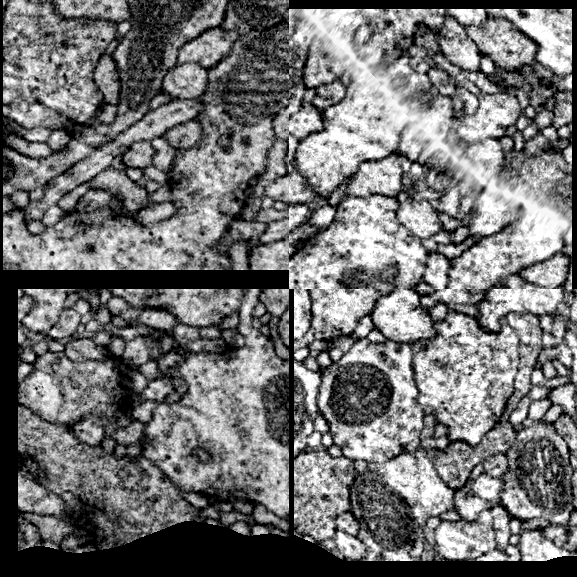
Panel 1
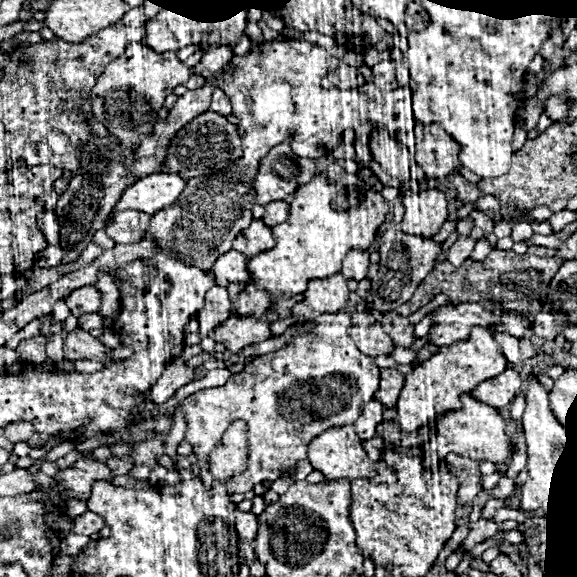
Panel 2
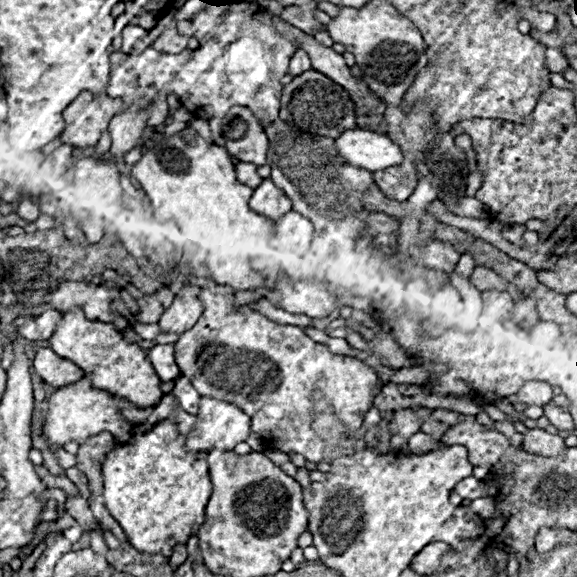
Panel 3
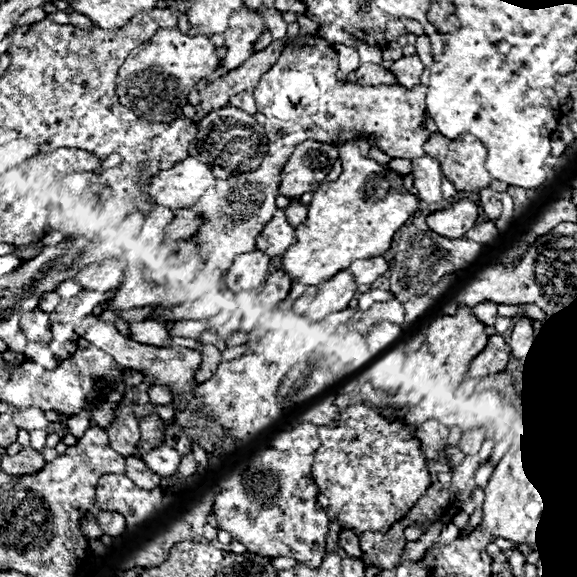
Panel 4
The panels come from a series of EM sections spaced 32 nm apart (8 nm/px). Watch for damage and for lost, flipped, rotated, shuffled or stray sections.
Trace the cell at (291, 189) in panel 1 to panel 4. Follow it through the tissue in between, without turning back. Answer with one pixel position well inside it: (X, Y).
(276, 287)

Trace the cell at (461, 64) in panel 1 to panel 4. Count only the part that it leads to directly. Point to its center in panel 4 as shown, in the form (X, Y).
(426, 177)

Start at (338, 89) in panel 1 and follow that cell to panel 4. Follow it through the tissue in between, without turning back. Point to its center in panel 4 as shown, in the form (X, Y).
(296, 213)

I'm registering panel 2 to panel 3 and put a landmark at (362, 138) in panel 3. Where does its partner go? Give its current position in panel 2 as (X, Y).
(160, 181)

